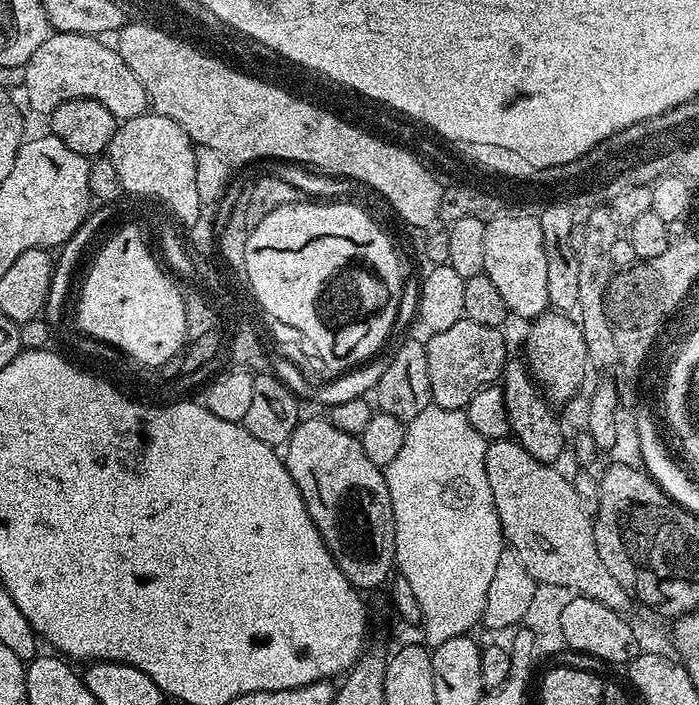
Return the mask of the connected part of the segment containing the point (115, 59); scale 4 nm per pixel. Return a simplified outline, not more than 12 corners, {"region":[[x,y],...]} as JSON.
{"region":[[57,31],[22,68],[36,112],[100,100],[118,122],[148,95],[111,43]]}

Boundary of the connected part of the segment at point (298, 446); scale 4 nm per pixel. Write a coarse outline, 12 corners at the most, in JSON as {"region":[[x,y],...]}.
{"region":[[327,418],[282,459],[338,570],[385,583],[396,531],[384,469]]}

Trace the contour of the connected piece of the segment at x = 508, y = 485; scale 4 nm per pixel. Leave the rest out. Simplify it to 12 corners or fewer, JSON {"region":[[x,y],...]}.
{"region":[[489,443],[504,539],[537,585],[627,613],[573,481]]}

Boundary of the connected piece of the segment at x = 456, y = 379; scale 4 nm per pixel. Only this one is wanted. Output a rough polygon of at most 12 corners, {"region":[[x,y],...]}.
{"region":[[459,320],[427,337],[432,404],[467,409],[503,377],[500,328]]}

